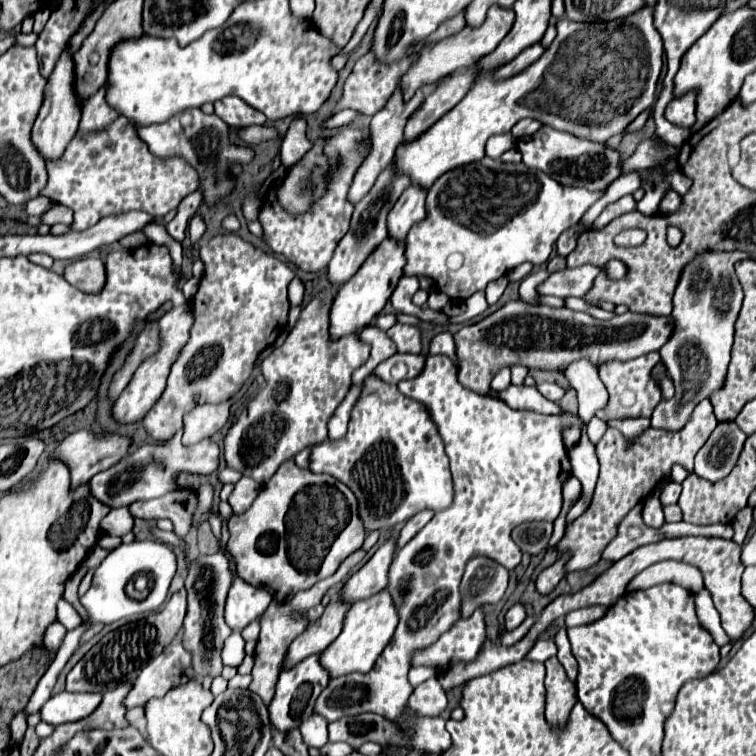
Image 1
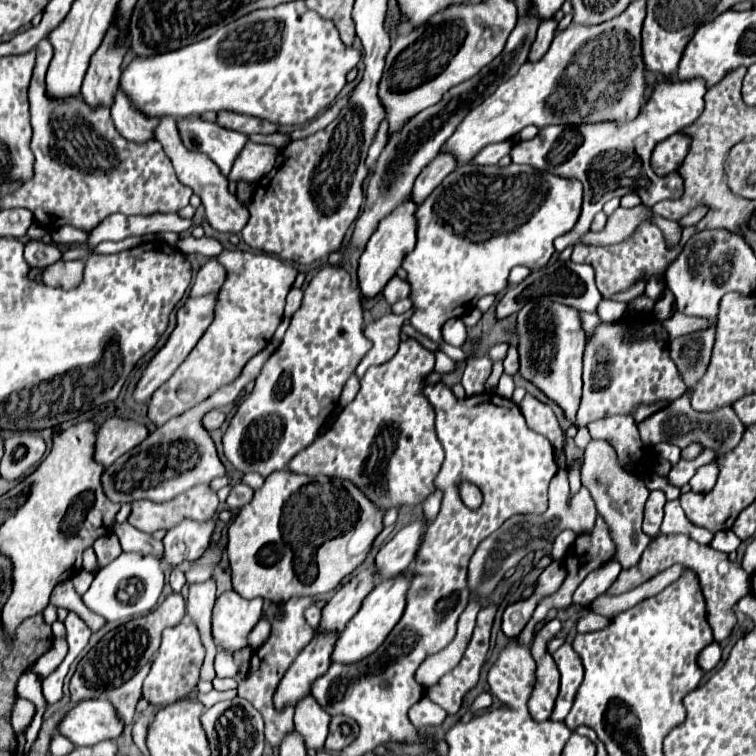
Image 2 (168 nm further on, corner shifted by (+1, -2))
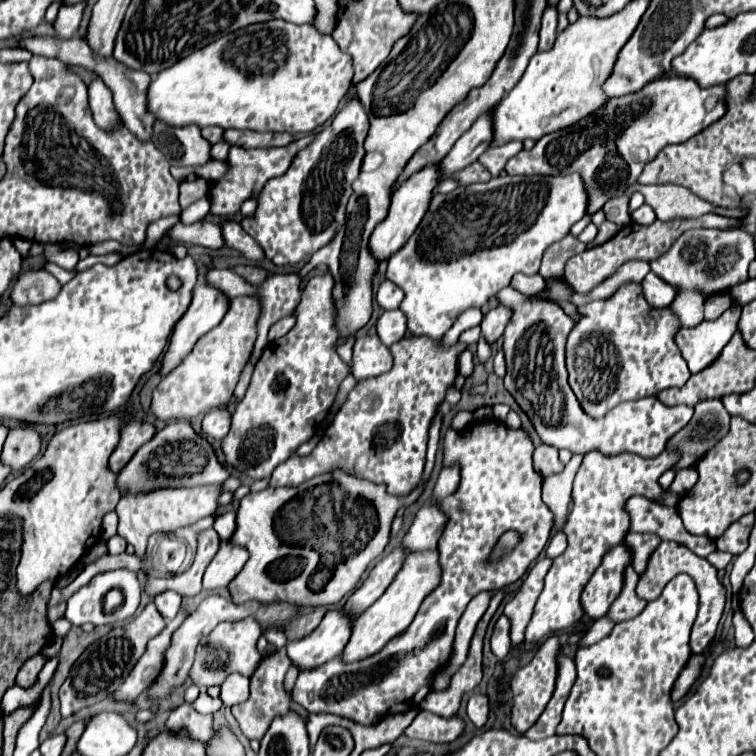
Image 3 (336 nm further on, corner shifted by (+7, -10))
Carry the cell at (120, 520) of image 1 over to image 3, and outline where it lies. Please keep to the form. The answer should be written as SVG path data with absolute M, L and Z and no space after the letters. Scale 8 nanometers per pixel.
M108 512L108 514L104 516L104 520L102 520L102 538L104 538L104 540L112 538L114 534L117 534L117 526L117 514L114 514L114 512Z

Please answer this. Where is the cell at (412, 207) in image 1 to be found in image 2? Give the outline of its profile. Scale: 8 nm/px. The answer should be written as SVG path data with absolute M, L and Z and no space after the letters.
M438 154L416 178L410 200L418 206L426 200L426 196L456 168L456 162L450 154Z

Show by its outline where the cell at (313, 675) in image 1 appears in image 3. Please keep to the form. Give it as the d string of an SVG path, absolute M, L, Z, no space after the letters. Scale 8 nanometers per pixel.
M344 610L326 612L324 620L314 632L286 644L292 664L296 664L300 670L312 670L340 656L340 650L344 650L348 638L352 636L352 622L354 616Z

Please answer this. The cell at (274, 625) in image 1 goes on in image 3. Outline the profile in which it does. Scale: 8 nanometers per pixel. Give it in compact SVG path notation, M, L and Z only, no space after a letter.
M286 648L276 650L272 656L264 658L260 662L260 666L256 668L256 672L250 678L250 698L242 704L232 706L232 714L240 724L240 730L246 738L250 740L262 740L262 736L266 734L270 722L284 714L286 710L290 710L290 694L284 690L284 674L288 672L288 668L292 666L290 658L286 656Z

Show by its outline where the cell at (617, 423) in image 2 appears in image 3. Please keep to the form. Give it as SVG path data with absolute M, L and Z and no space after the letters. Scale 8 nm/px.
M666 448L656 458L640 458L636 454L620 454L620 456L602 456L600 452L586 454L582 466L574 478L572 490L572 510L564 532L568 536L568 548L562 556L558 556L546 574L544 590L534 606L532 618L526 626L526 642L540 640L558 630L564 630L578 622L584 616L580 594L596 568L602 562L602 556L608 548L620 544L630 530L630 516L626 512L626 502L632 496L644 496L662 506L676 506L678 494L664 490L658 484L658 478L676 466L680 460L678 448Z

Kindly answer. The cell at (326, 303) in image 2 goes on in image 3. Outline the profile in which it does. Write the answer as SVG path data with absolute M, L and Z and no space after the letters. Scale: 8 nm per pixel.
M330 274L314 276L302 290L302 300L296 308L296 326L282 338L268 344L262 358L258 360L250 386L246 390L246 396L236 406L236 412L232 416L232 428L222 440L222 450L226 454L226 462L230 462L236 470L248 474L252 480L270 478L272 470L290 458L294 450L310 440L318 428L318 424L328 416L328 410L334 404L334 396L338 392L340 382L348 376L350 368L342 362L342 358L336 352L338 342L338 330L334 324L336 308L332 302L332 288L334 278Z

